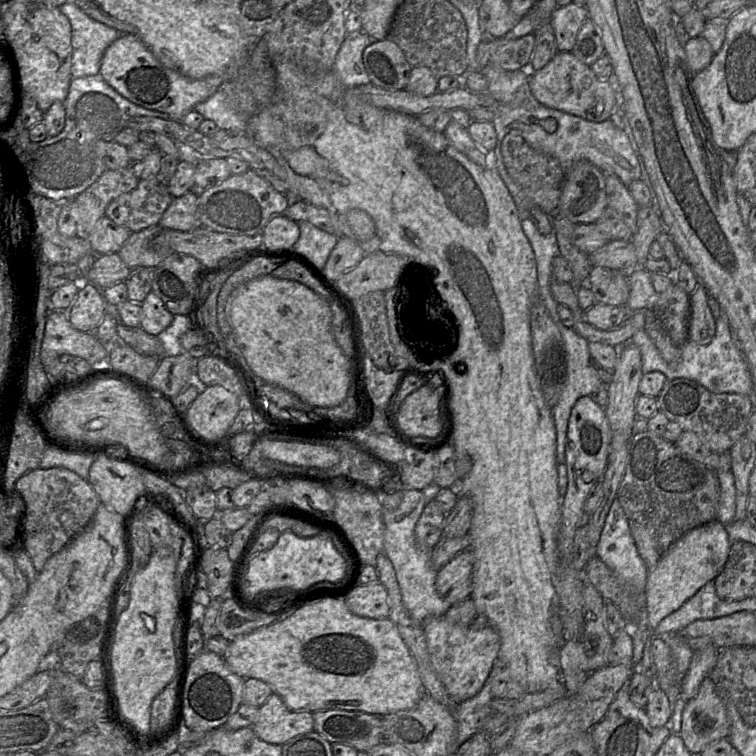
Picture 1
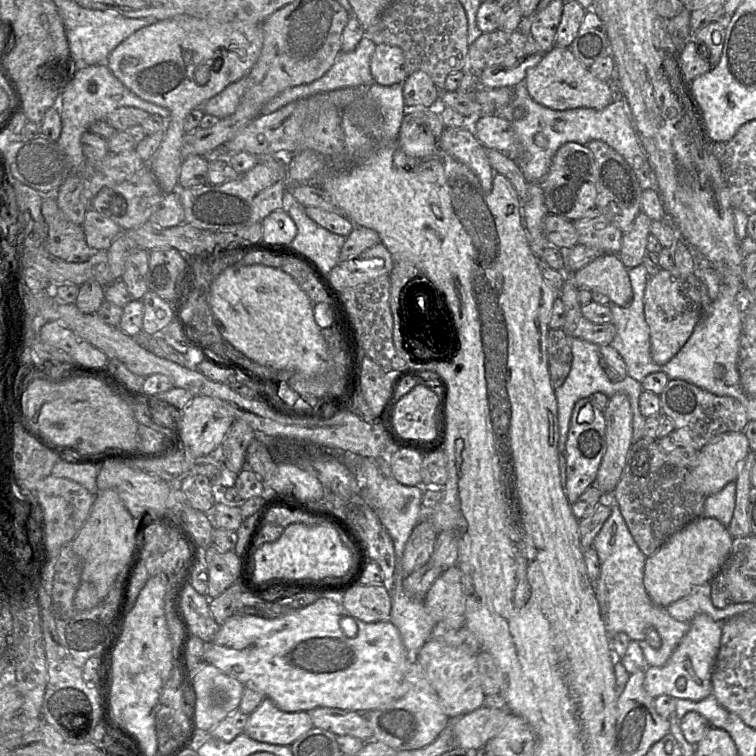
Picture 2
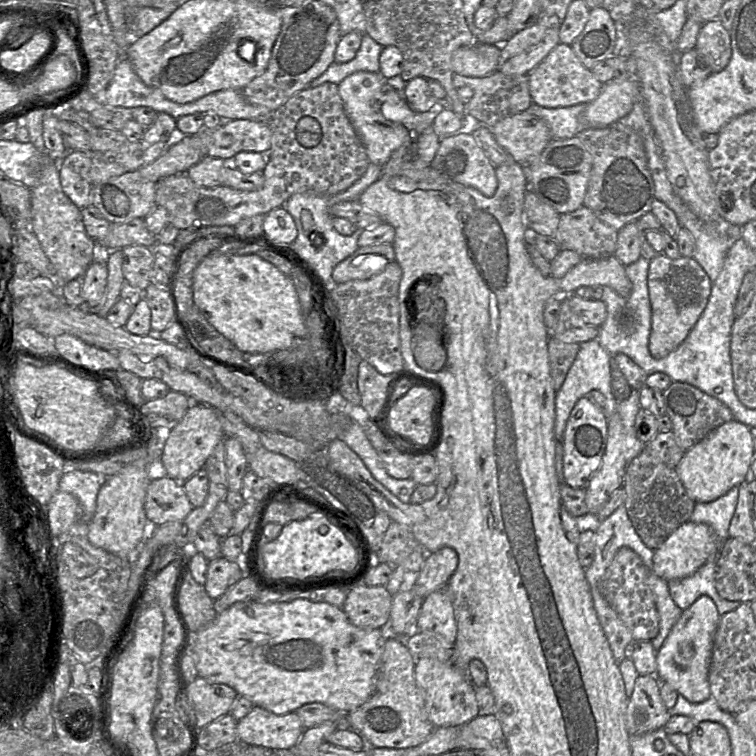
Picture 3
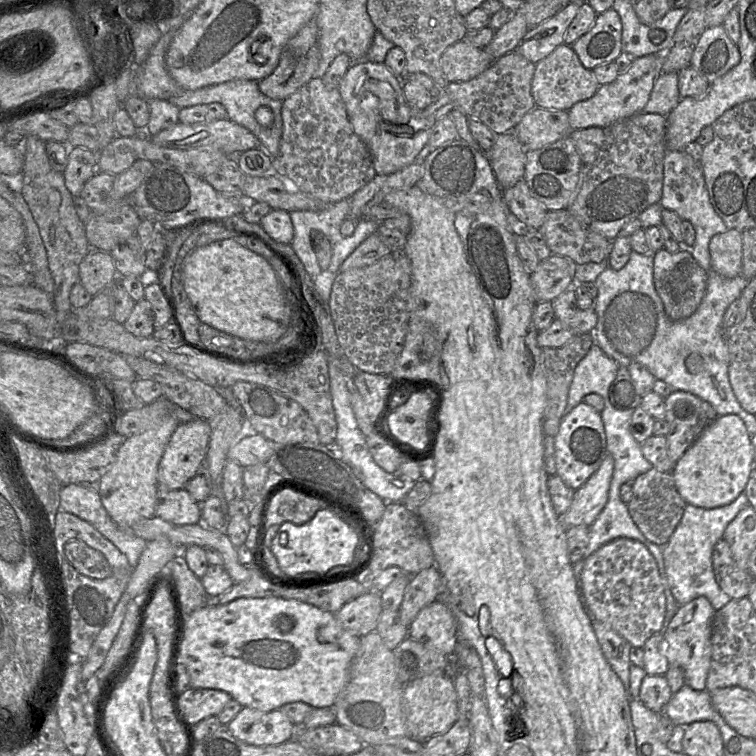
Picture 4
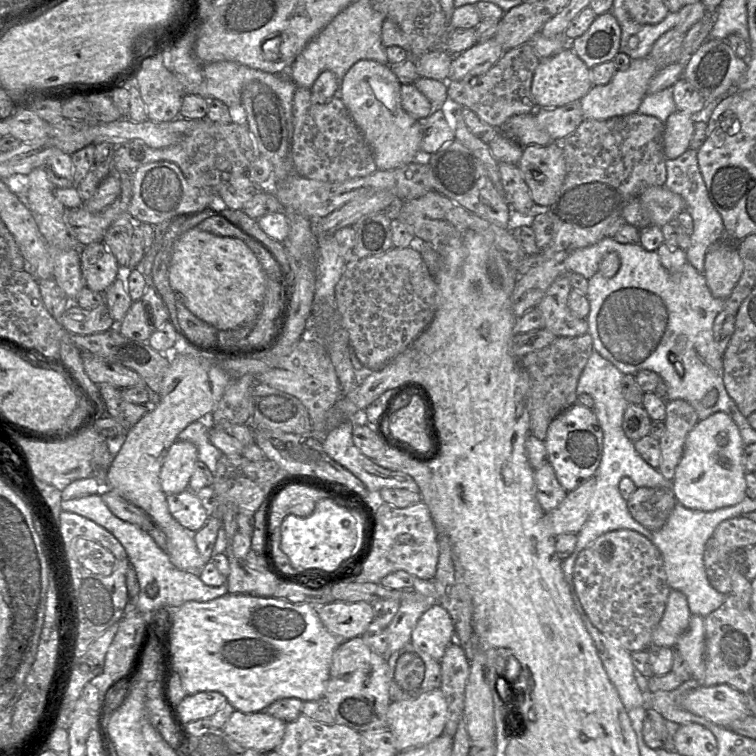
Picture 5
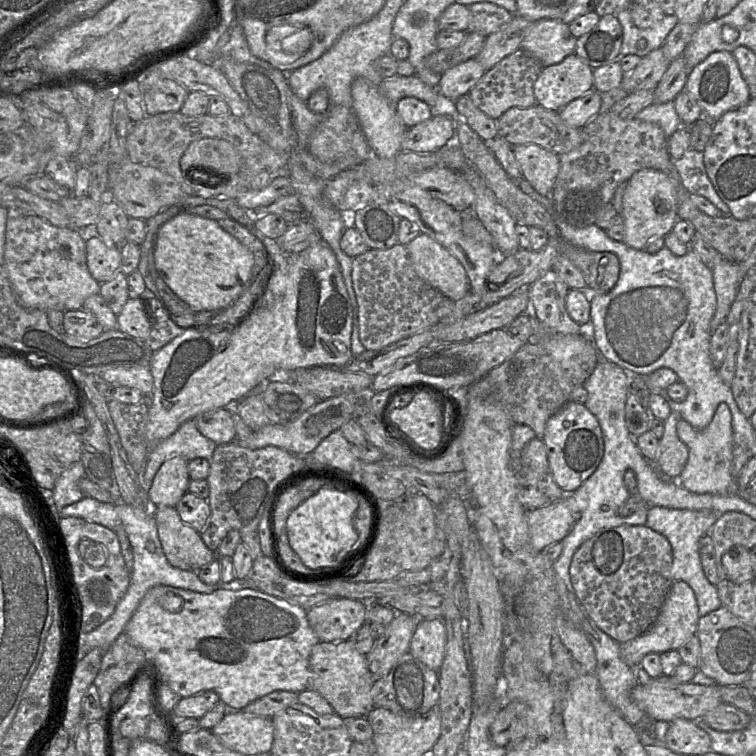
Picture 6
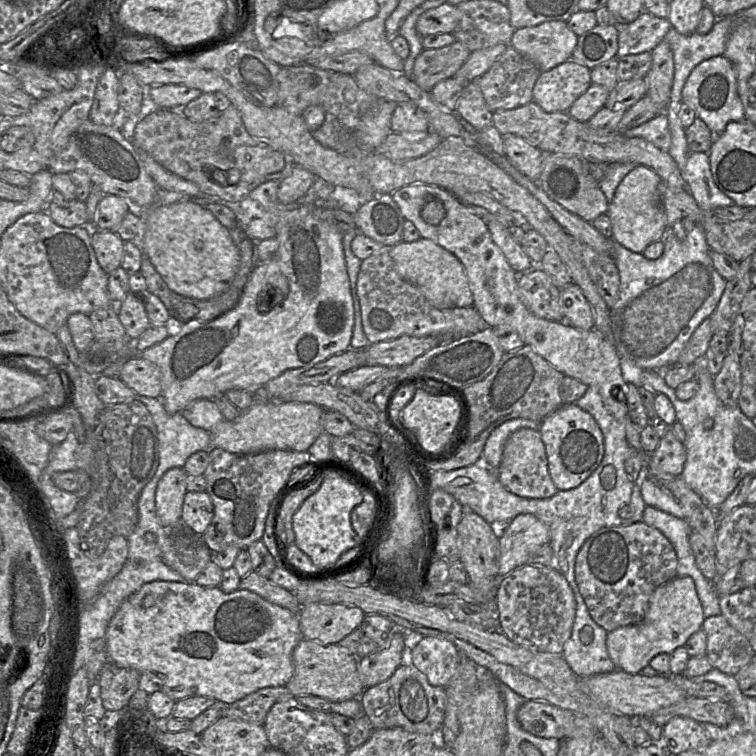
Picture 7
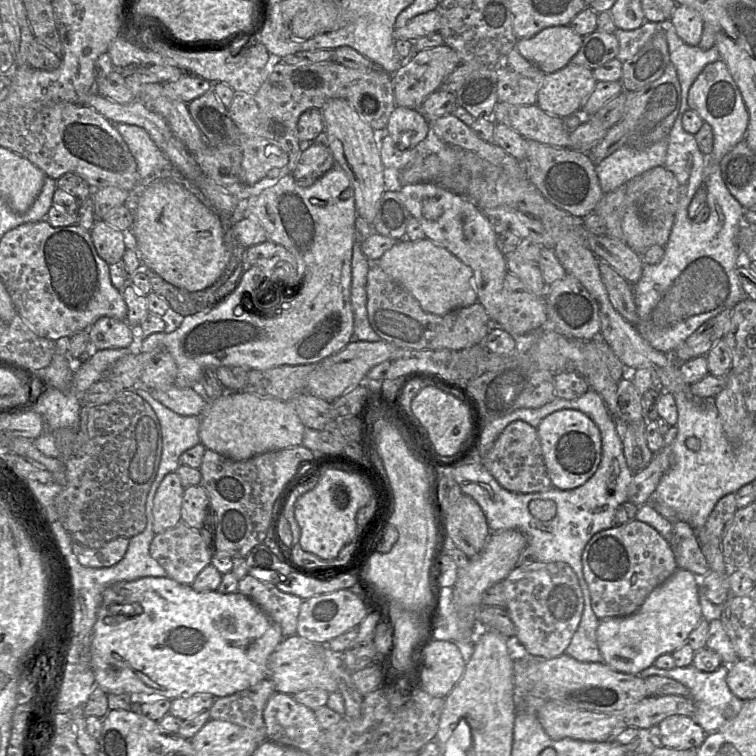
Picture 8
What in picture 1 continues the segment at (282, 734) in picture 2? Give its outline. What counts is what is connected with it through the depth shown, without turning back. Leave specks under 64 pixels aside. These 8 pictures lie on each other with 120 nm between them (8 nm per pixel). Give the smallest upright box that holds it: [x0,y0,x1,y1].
[252,693,314,745]

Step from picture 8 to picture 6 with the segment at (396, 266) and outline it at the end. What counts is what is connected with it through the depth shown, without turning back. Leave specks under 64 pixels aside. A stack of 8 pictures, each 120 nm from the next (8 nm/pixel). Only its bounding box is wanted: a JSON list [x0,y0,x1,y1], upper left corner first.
[406,233,470,301]

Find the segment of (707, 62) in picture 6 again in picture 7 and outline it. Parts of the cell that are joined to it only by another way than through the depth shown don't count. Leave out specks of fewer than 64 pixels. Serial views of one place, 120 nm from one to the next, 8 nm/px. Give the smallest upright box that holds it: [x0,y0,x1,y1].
[682,56,745,138]

